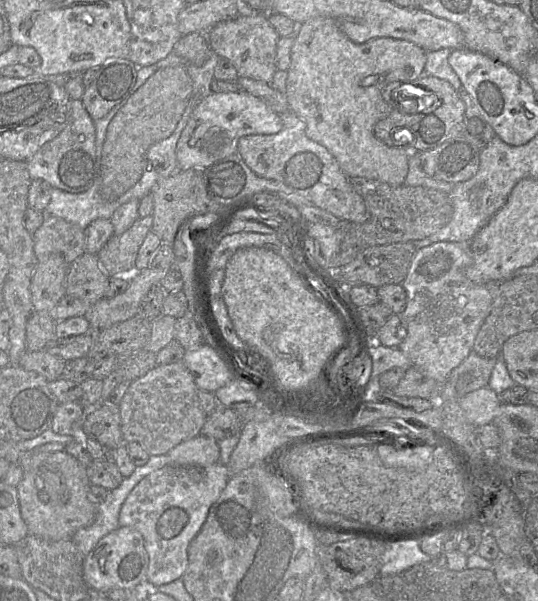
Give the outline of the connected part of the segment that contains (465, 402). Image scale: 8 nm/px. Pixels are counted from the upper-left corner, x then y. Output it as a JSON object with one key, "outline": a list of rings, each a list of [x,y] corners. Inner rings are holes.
{"outline":[[[487,386],[460,398],[459,405],[472,425],[484,426],[493,422],[502,401],[500,395]]]}

